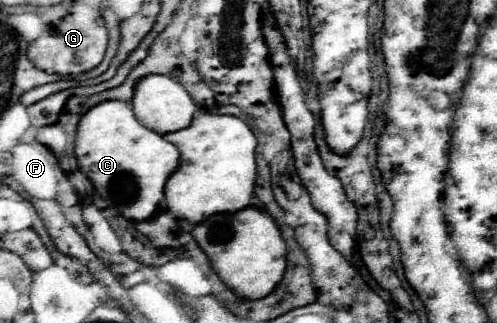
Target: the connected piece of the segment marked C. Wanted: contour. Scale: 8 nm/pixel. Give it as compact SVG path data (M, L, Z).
M102 101L78 121L76 159L98 195L130 221L150 219L164 199L164 183L178 167L180 153L162 135L140 125L128 101Z

